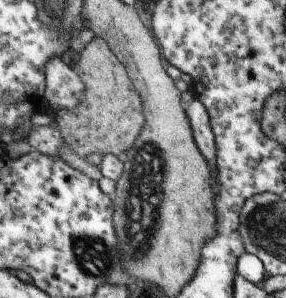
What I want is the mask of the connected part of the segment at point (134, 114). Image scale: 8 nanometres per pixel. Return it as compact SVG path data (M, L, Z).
M96 37L80 53L74 69L84 82L86 99L74 111L54 110L54 120L64 143L81 158L92 153L122 156L122 151L134 143L142 127L142 100L131 82L130 74L108 43Z

